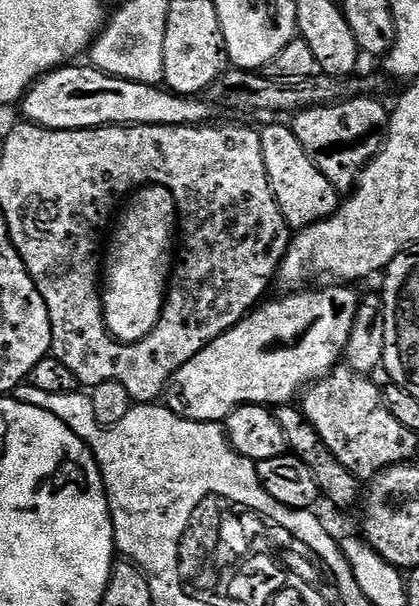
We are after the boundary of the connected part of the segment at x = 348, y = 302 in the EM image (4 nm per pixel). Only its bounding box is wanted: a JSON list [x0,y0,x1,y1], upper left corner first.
[165,286,360,424]

